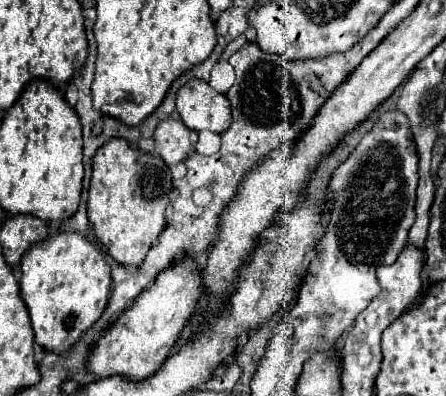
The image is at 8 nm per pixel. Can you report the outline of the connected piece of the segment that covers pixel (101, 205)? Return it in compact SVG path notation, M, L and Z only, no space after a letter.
M108 140L92 160L92 182L90 182L90 196L88 196L88 220L96 232L96 238L106 248L106 254L112 256L118 264L124 266L140 266L146 252L158 238L158 234L166 226L166 206L170 202L172 192L172 176L170 168L158 158L140 152L126 144L126 140Z

